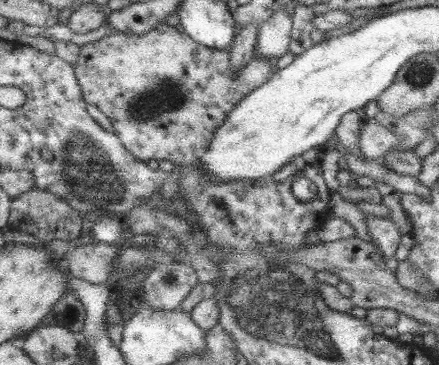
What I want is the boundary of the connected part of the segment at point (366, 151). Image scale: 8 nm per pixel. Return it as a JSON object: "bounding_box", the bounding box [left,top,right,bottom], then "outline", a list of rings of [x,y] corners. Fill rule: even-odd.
{"bounding_box":[358,117,400,159],"outline":[[[368,117],[360,127],[358,143],[364,158],[381,159],[396,148],[396,144],[400,143],[400,136]]]}

